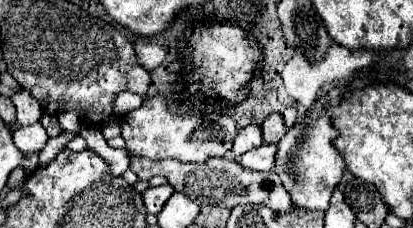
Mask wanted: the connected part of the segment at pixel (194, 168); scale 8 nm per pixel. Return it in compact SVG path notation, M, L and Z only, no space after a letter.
M130 154L130 170L138 176L138 180L150 180L156 174L164 176L176 192L186 194L196 204L214 204L214 206L222 204L226 208L234 208L238 204L266 204L276 212L294 210L294 204L290 202L290 194L282 188L282 182L278 180L276 172L246 172L244 168L238 168L234 160L226 160L226 158L212 158L208 162L180 162L168 158L168 160L152 162Z

